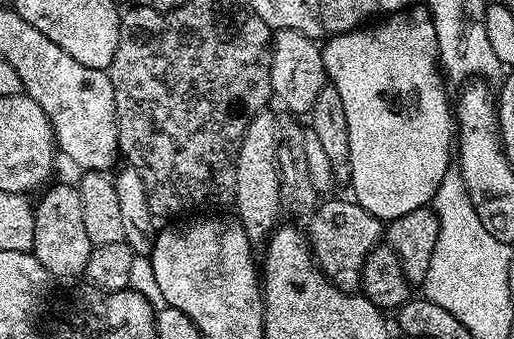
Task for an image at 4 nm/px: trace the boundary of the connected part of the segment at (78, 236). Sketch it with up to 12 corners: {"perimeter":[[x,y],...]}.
{"perimeter":[[52,183],[34,205],[33,251],[52,278],[82,277],[93,246],[81,194]]}

